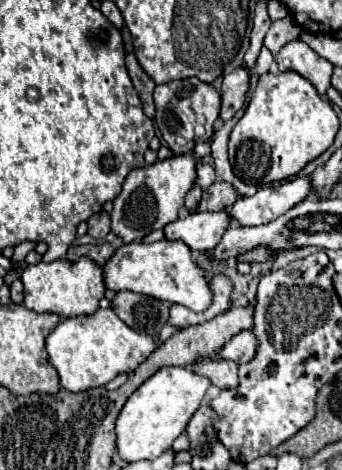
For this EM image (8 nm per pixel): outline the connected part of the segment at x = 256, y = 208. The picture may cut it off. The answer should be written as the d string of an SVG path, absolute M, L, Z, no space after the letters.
M295 178L271 188L259 188L257 194L249 198L239 198L233 204L231 218L241 226L259 226L279 218L283 212L303 202L311 192L311 178Z

